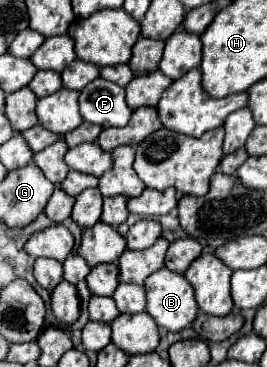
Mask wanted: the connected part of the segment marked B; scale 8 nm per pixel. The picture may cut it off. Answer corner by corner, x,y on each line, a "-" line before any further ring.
159,269
145,279
147,313
167,331
181,331
197,315
197,301
187,279
169,269

